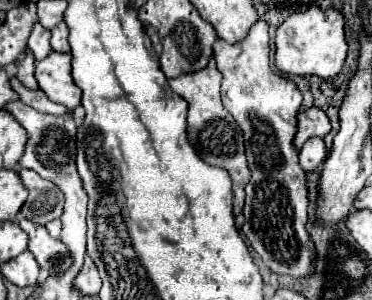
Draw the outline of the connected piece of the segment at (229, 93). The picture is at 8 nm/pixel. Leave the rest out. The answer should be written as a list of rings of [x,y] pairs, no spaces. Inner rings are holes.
[[[260,19],[252,29],[250,35],[238,45],[226,45],[224,41],[216,39],[214,43],[214,59],[218,71],[224,75],[222,79],[222,103],[236,119],[244,133],[246,143],[246,157],[250,163],[252,179],[246,185],[246,205],[244,217],[246,223],[242,225],[242,235],[250,241],[254,251],[260,255],[264,265],[278,275],[290,275],[292,279],[306,279],[314,273],[314,241],[306,231],[308,223],[308,187],[306,187],[306,171],[298,163],[298,149],[294,149],[294,133],[298,131],[296,115],[302,103],[302,93],[298,91],[292,79],[284,79],[270,69],[270,47],[268,47],[268,25]]]

